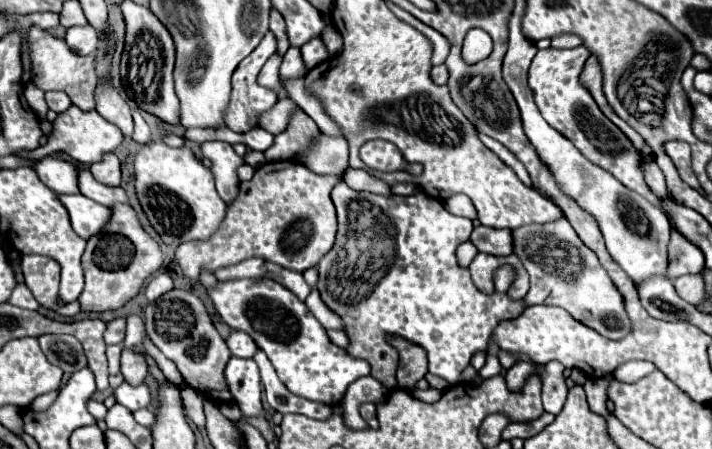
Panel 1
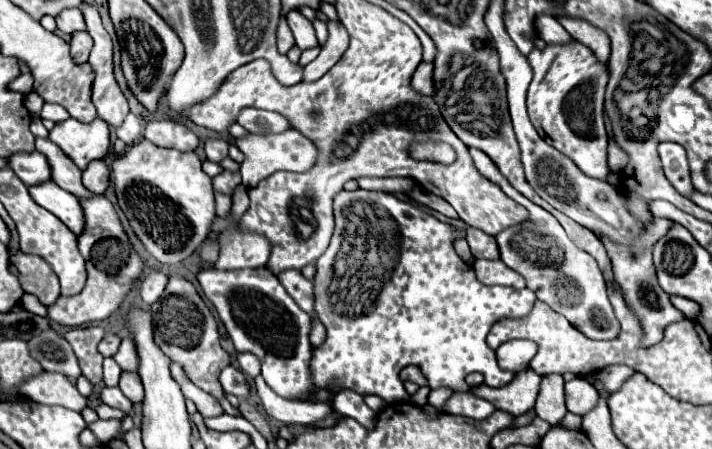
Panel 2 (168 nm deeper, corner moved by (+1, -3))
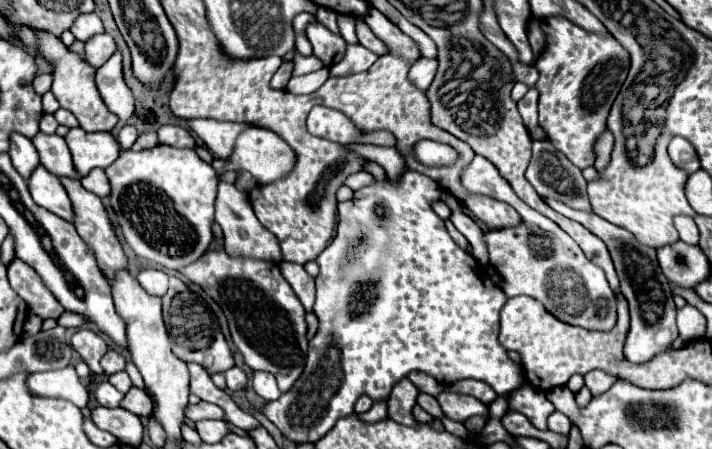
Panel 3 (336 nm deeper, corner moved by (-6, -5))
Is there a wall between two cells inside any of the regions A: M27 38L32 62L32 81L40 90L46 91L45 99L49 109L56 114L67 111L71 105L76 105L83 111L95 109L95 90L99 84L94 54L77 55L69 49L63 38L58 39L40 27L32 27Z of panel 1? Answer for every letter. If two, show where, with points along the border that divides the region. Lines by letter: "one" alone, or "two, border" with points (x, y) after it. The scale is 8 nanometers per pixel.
A: two, border (46, 92), (49, 90), (62, 90), (72, 104)

